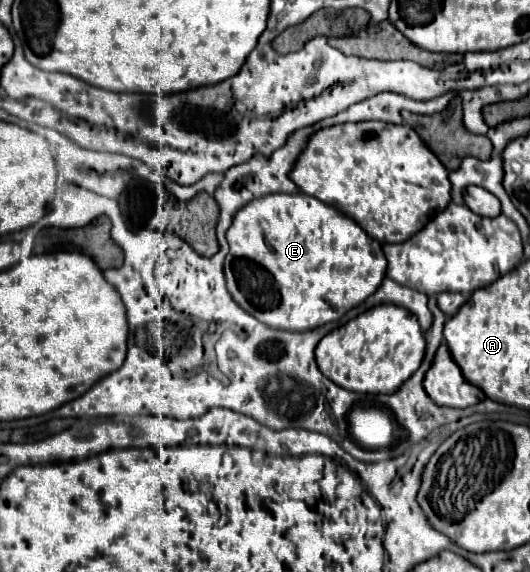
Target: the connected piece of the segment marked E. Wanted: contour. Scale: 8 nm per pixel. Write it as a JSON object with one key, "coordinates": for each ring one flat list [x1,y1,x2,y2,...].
{"coordinates":[[268,194,240,208,226,232,230,252,224,260,226,288,250,316,270,328,312,330,338,320,346,310,366,300,384,280,382,244,372,240,352,218,306,194]]}

